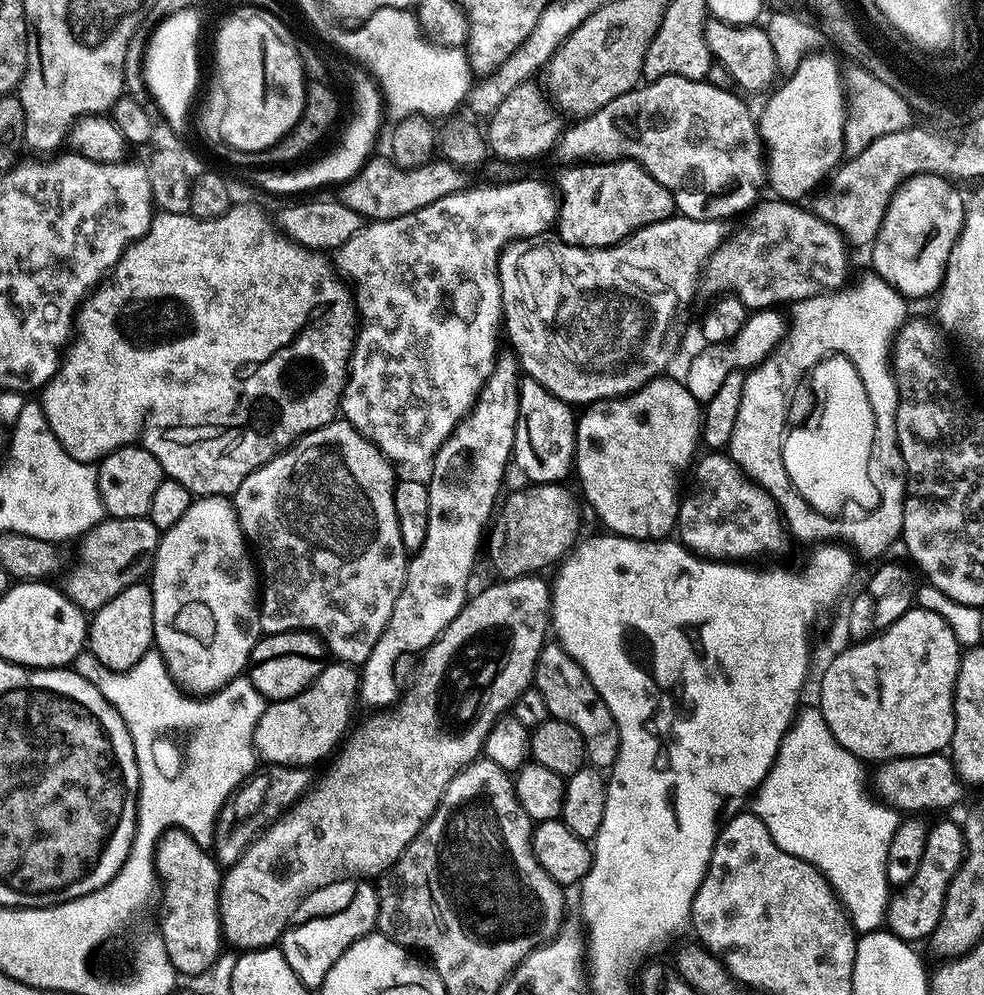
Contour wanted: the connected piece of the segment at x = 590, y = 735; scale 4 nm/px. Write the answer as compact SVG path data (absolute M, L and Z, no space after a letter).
M558 642L545 643L544 649L540 651L540 657L536 663L536 675L534 686L546 698L548 715L551 719L570 722L578 734L584 739L584 754L587 763L597 770L611 769L612 764L618 758L618 726L614 722L614 714L602 702L598 690L586 678L582 666L566 654L566 650Z

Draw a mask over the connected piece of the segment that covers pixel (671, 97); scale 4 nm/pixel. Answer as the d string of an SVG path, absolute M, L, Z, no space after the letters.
M663 76L650 80L614 98L614 102L606 102L602 110L594 110L594 114L577 119L569 128L567 125L561 131L554 156L568 166L581 162L632 160L642 165L654 182L670 190L679 215L695 220L728 222L739 212L747 213L761 199L760 187L763 189L766 184L766 153L758 120L739 98L735 91L718 89L707 79Z

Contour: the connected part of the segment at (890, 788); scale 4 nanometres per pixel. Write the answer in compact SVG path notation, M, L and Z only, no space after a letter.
M944 752L925 756L903 756L897 760L881 763L876 772L874 792L885 804L901 814L924 814L939 808L952 808L964 796L966 785L956 772L951 759Z

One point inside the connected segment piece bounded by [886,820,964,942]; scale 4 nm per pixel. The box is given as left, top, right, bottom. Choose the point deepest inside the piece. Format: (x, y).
(913, 914)

